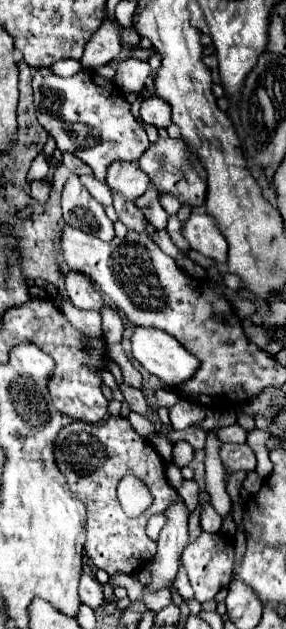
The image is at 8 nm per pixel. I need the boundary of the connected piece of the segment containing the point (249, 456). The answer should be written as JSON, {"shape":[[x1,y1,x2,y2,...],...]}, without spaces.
{"shape":[[223,444,221,448,221,460,225,468,229,470,245,470,251,472,257,466,255,454,247,444]]}

